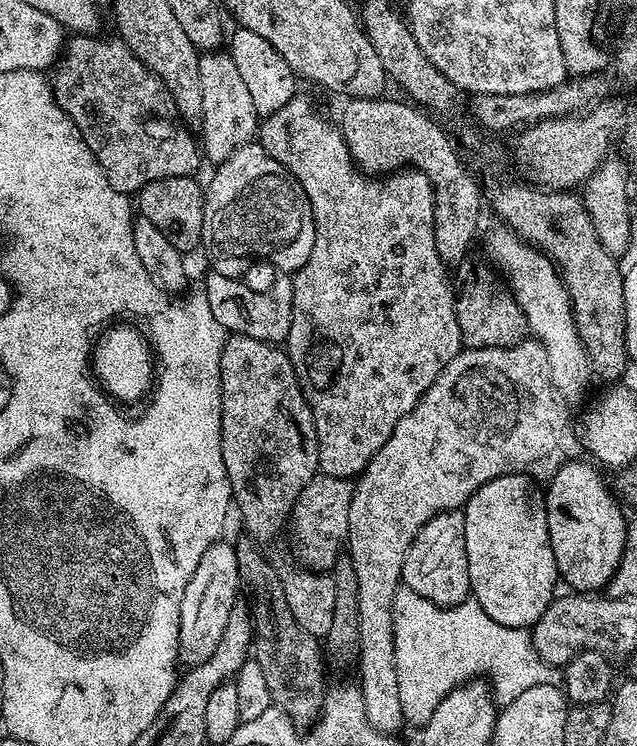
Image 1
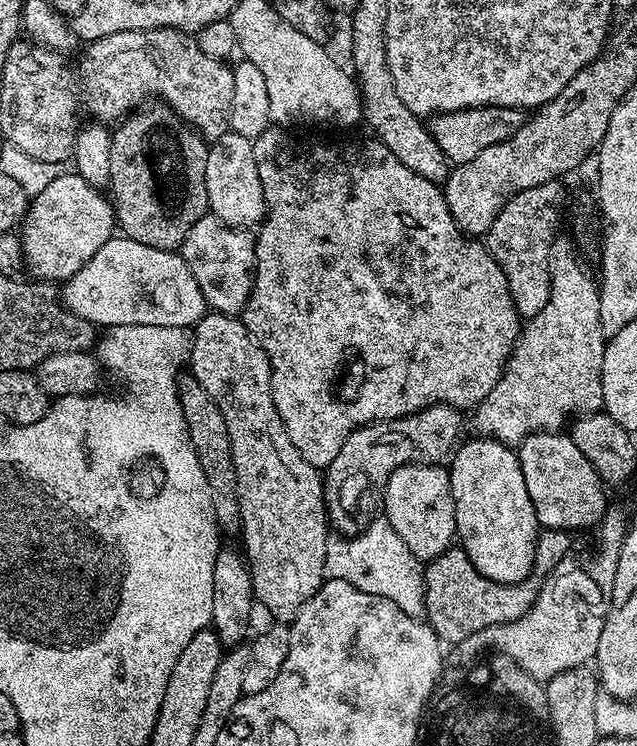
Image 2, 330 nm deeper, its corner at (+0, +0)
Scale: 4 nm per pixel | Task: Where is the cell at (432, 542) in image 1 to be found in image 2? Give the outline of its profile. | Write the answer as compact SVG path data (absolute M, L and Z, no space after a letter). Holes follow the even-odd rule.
M419 462L396 468L386 482L382 516L390 522L390 526L394 526L394 530L398 530L398 538L410 546L410 554L417 556L421 562L438 558L453 547L457 539L456 511L448 468Z

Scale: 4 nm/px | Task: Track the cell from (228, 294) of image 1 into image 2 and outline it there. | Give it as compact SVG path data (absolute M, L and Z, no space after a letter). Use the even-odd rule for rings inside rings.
M205 214L198 218L198 222L194 222L194 226L190 226L190 234L186 234L179 246L178 254L186 262L190 274L194 274L194 282L198 282L198 290L202 290L204 303L211 311L234 317L243 313L256 277L256 238L251 231L232 228L216 216Z

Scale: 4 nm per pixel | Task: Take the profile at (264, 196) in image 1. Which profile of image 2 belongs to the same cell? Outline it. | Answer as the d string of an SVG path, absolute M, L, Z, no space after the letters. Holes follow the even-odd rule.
M230 130L222 134L222 138L209 143L206 158L206 194L211 215L232 228L252 230L263 221L266 209L262 178L258 178L258 166L254 166L252 141Z

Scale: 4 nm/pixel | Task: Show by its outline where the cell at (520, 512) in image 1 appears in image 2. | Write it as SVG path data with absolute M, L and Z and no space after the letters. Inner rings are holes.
M471 439L455 449L448 468L458 544L486 578L517 584L534 566L536 538L542 531L536 523L534 502L530 502L530 493L526 491L519 455L496 440Z

